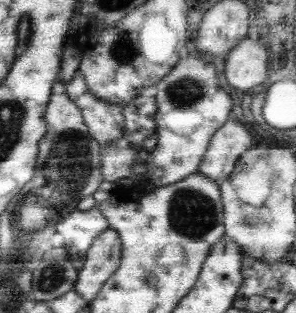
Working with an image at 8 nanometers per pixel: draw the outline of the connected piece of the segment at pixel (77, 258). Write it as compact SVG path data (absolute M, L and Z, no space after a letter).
M98 205L89 211L77 208L59 223L59 233L67 237L67 249L71 249L71 260L79 272L83 271L91 247L105 229L108 229L108 224Z

